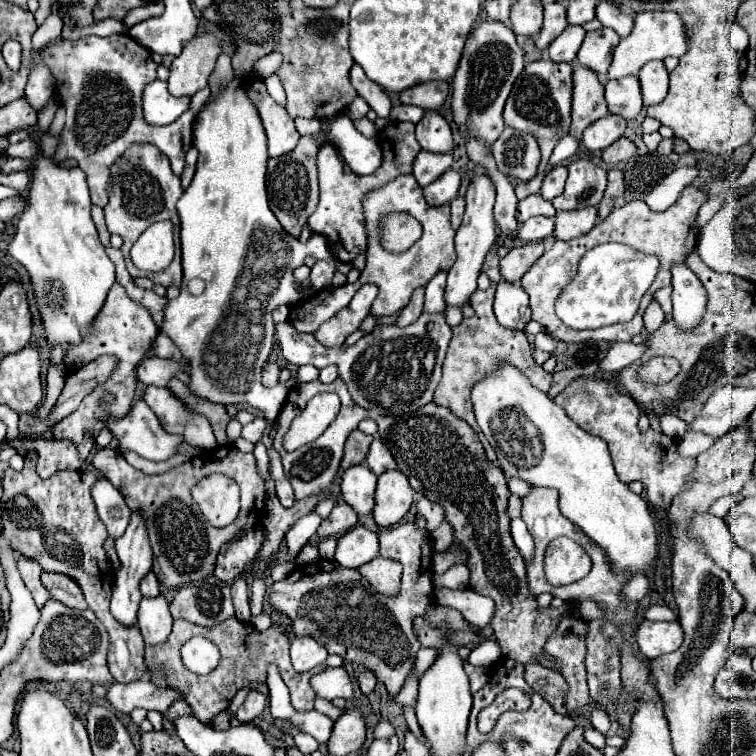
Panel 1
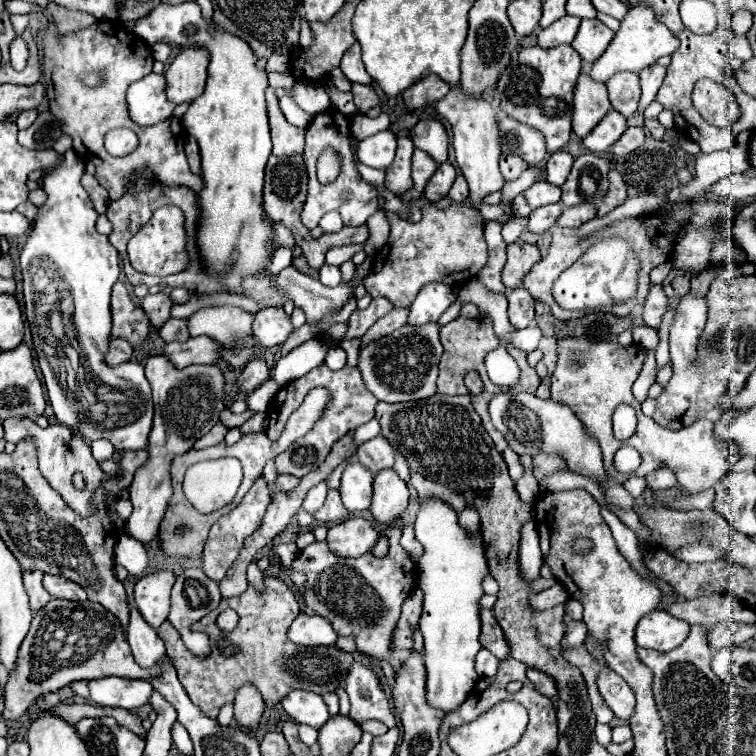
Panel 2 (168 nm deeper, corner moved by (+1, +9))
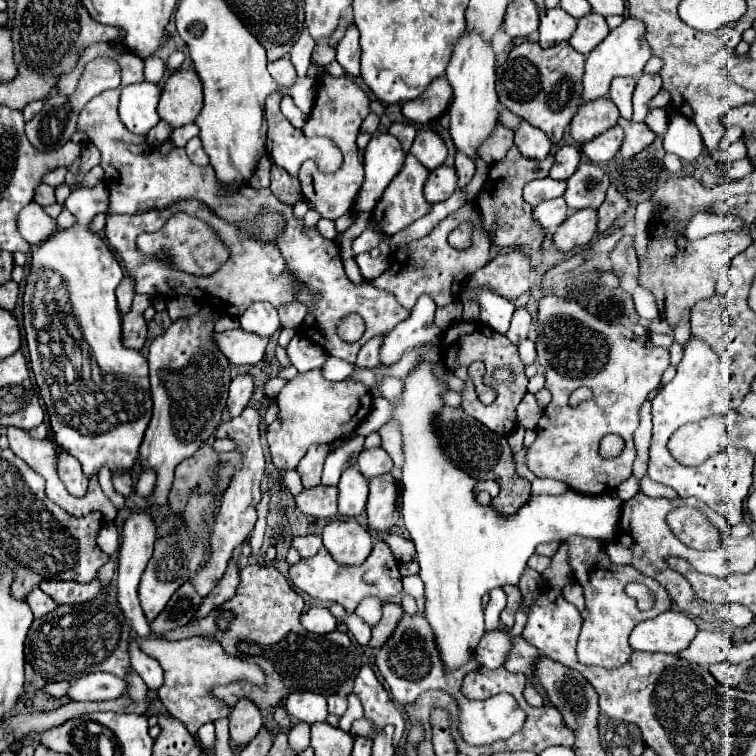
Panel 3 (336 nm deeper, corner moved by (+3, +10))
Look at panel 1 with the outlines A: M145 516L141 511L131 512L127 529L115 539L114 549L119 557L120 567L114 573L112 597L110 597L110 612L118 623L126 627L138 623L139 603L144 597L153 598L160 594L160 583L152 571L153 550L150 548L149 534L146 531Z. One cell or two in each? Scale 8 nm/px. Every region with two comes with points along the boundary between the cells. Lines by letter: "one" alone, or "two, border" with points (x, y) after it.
A: two, border (151, 571), (139, 582), (139, 591), (144, 596)

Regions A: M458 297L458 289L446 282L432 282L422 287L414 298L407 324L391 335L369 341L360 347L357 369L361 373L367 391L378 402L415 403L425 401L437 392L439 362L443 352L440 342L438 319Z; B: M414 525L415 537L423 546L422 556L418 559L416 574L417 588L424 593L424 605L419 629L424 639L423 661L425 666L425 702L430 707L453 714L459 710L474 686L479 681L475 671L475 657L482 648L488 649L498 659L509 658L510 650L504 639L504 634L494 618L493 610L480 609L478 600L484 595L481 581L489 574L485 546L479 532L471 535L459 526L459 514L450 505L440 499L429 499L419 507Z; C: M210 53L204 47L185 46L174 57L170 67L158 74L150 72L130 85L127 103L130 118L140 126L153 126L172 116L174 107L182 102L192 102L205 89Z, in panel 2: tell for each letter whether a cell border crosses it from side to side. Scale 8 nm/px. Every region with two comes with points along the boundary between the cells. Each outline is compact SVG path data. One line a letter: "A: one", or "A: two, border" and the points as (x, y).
A: two, border (437, 322), (428, 321), (414, 326), (409, 323), (407, 324)
B: two, border (480, 609), (478, 611), (480, 622), (478, 640), (482, 647)
C: two, border (164, 74), (164, 92), (167, 98), (176, 104)

